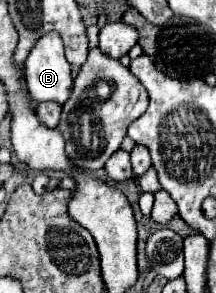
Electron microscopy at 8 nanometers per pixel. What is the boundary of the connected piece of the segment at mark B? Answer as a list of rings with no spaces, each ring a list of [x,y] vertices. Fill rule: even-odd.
[[[48,33],[34,45],[24,63],[24,73],[28,91],[36,103],[56,101],[64,105],[68,95],[72,95],[74,79],[58,33]]]

